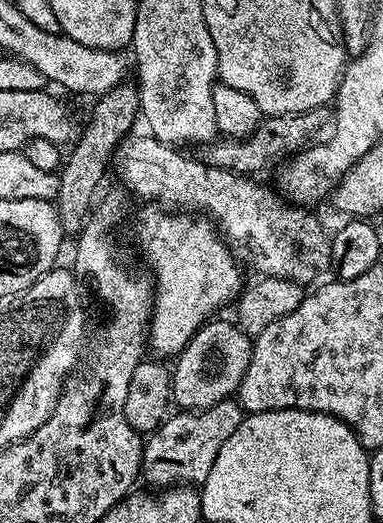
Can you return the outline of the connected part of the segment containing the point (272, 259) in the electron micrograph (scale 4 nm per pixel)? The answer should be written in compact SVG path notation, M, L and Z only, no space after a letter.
M126 135L121 138L121 144L115 150L111 162L112 172L115 171L121 176L122 183L129 185L131 192L146 197L144 199L146 202L160 203L173 211L186 209L184 212L189 215L206 213L207 216L214 217L218 225L216 228L219 230L220 236L227 242L228 248L237 255L245 253L246 259L258 269L261 277L282 277L298 281L302 287L309 287L318 280L316 277L324 269L326 271L330 268L330 238L327 233L325 237L320 223L305 210L308 208L289 207L293 209L284 209L280 201L282 198L276 192L273 194L267 186L260 185L252 176L211 167L198 158L196 161L193 157L184 157L181 154L183 152L178 151L174 146L157 141L152 135L133 136Z

